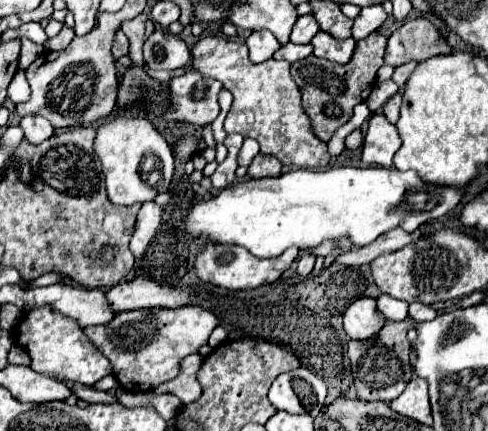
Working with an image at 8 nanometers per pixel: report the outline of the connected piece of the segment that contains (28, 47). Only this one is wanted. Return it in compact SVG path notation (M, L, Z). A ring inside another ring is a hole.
M20 37L22 41L22 51L20 51L20 69L26 69L36 57L40 57L44 53L44 47L42 45L36 45L32 43L30 39L26 37Z

